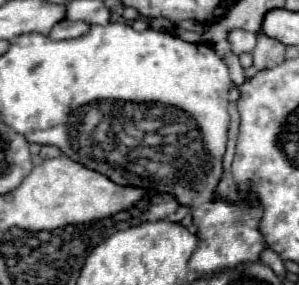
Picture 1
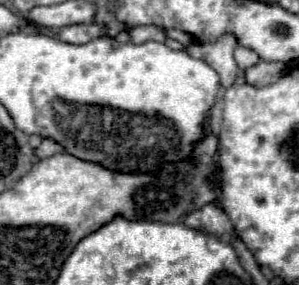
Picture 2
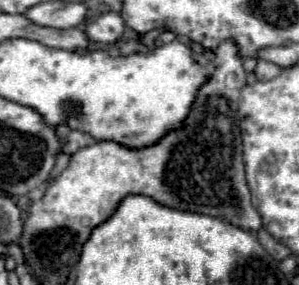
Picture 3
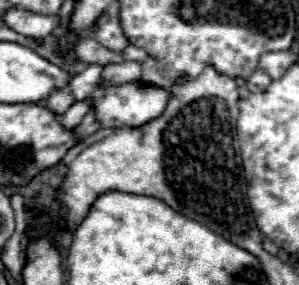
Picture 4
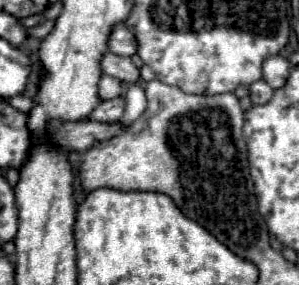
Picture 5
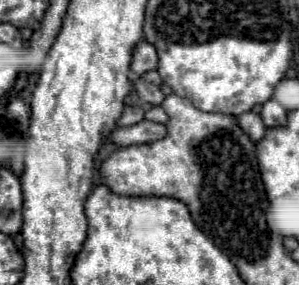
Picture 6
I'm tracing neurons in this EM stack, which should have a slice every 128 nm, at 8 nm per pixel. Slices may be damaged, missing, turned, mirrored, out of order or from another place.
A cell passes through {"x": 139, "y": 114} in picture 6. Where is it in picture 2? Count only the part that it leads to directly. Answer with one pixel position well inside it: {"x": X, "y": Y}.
{"x": 49, "y": 148}

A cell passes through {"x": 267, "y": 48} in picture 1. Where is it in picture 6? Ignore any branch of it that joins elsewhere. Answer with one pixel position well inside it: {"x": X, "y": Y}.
{"x": 274, "y": 115}

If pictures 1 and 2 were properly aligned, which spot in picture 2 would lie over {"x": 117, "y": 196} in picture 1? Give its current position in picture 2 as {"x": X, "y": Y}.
{"x": 106, "y": 198}

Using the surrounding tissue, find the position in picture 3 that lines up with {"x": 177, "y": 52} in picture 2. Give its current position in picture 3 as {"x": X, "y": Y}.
{"x": 187, "y": 42}

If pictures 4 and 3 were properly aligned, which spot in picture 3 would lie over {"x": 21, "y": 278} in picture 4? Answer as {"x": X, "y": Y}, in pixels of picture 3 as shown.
{"x": 30, "y": 275}

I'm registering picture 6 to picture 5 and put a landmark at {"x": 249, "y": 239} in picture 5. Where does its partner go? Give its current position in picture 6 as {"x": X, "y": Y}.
{"x": 257, "y": 251}

